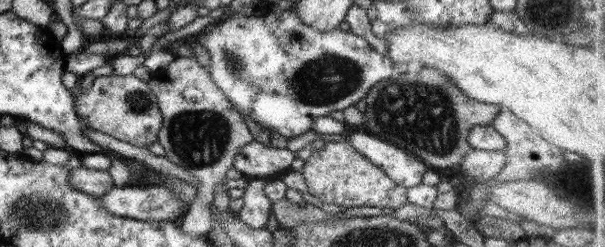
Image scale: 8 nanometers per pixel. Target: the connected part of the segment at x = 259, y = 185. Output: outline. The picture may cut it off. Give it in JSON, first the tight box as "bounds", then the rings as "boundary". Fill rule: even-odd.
{"bounds":[238,176,275,229],"boundary":[[[266,176],[248,179],[248,186],[245,188],[242,196],[244,206],[238,211],[238,218],[246,222],[248,227],[254,229],[266,228],[273,203],[266,196],[264,187],[275,178]]]}

